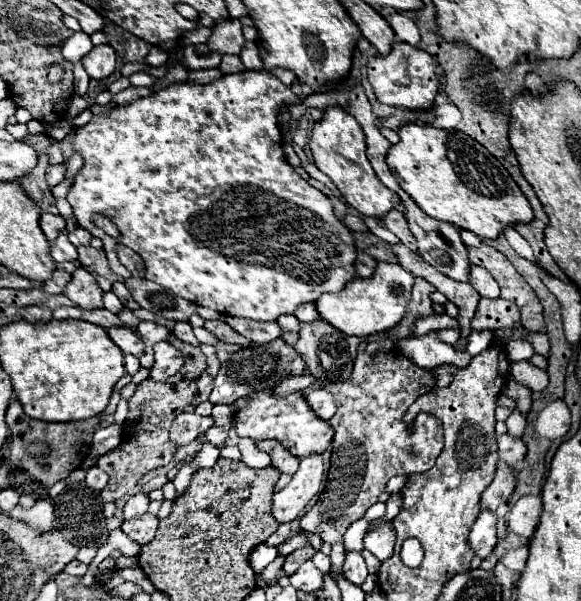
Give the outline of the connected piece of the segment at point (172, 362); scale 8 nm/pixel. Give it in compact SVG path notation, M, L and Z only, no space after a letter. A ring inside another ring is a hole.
M170 342L154 344L154 368L150 370L152 380L166 380L174 376L184 364L184 356Z

